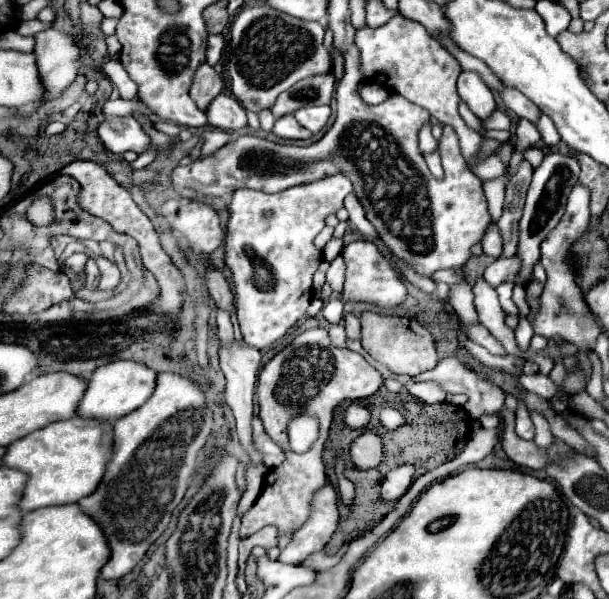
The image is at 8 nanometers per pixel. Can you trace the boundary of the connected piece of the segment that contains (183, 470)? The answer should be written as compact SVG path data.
M174 372L158 374L152 396L140 408L136 408L136 412L130 412L128 416L114 422L112 458L106 464L104 478L100 480L98 488L92 494L78 500L78 506L100 526L112 550L110 560L102 568L102 578L118 580L124 574L128 574L144 558L152 542L168 528L174 508L180 504L190 486L198 454L212 432L214 432L212 410L206 406L204 394L200 392L194 380Z

